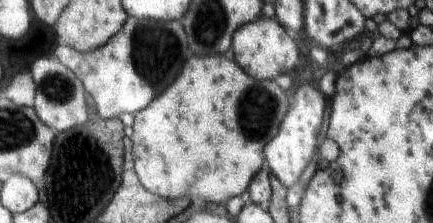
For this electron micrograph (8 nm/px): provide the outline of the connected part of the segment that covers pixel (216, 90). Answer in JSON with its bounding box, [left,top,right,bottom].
[130,56,288,205]

